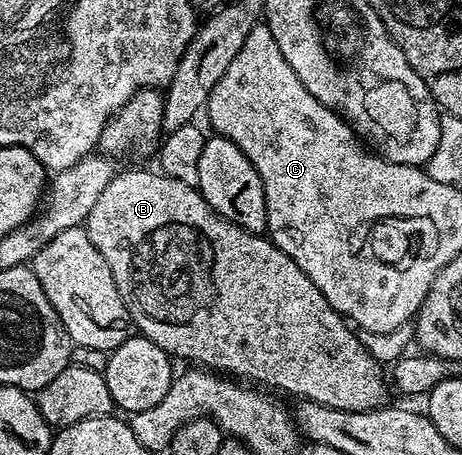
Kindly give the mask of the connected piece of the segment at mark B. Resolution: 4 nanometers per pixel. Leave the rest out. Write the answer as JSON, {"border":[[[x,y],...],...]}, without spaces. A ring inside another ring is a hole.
{"border":[[[130,169],[127,173],[115,172],[108,187],[100,191],[100,199],[96,199],[92,211],[86,216],[84,228],[88,239],[92,239],[92,247],[96,247],[100,255],[104,255],[104,263],[108,263],[112,271],[112,279],[116,279],[116,291],[120,291],[120,299],[128,311],[133,328],[141,336],[152,339],[152,343],[156,343],[156,347],[169,353],[171,358],[183,357],[184,360],[190,361],[186,363],[193,363],[210,371],[223,369],[218,371],[234,379],[251,377],[252,380],[259,381],[259,383],[254,382],[259,386],[269,387],[271,390],[283,389],[284,392],[291,393],[294,399],[324,403],[324,407],[332,407],[340,411],[363,413],[369,409],[379,408],[385,402],[382,400],[386,397],[388,381],[387,378],[386,381],[382,378],[383,366],[365,349],[357,332],[351,328],[346,318],[340,316],[330,306],[328,299],[324,299],[324,295],[320,295],[320,287],[316,287],[316,283],[312,283],[312,279],[308,279],[308,275],[304,275],[304,271],[300,271],[298,264],[288,255],[284,255],[284,251],[280,251],[280,247],[276,247],[269,236],[250,233],[231,221],[225,221],[220,214],[212,212],[210,204],[202,198],[202,194],[195,186],[175,177],[167,177],[161,171],[149,173],[146,169]]]}

